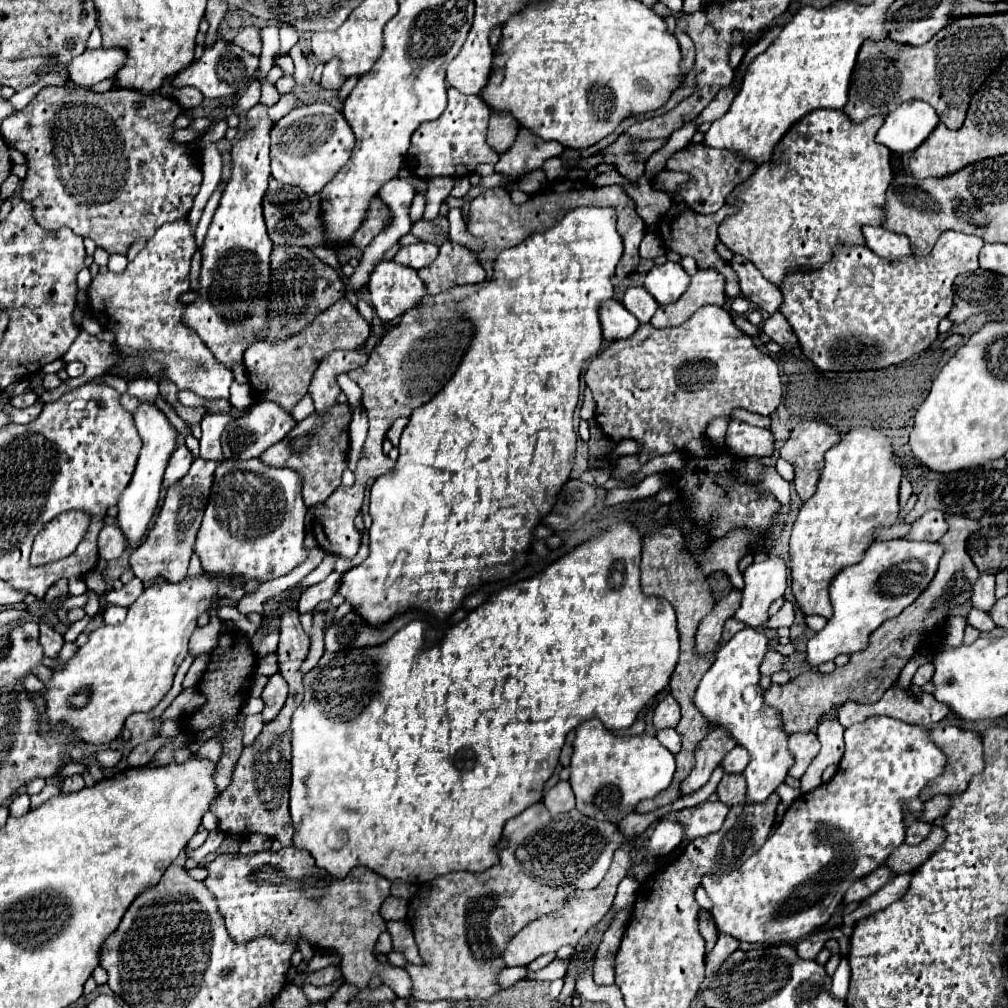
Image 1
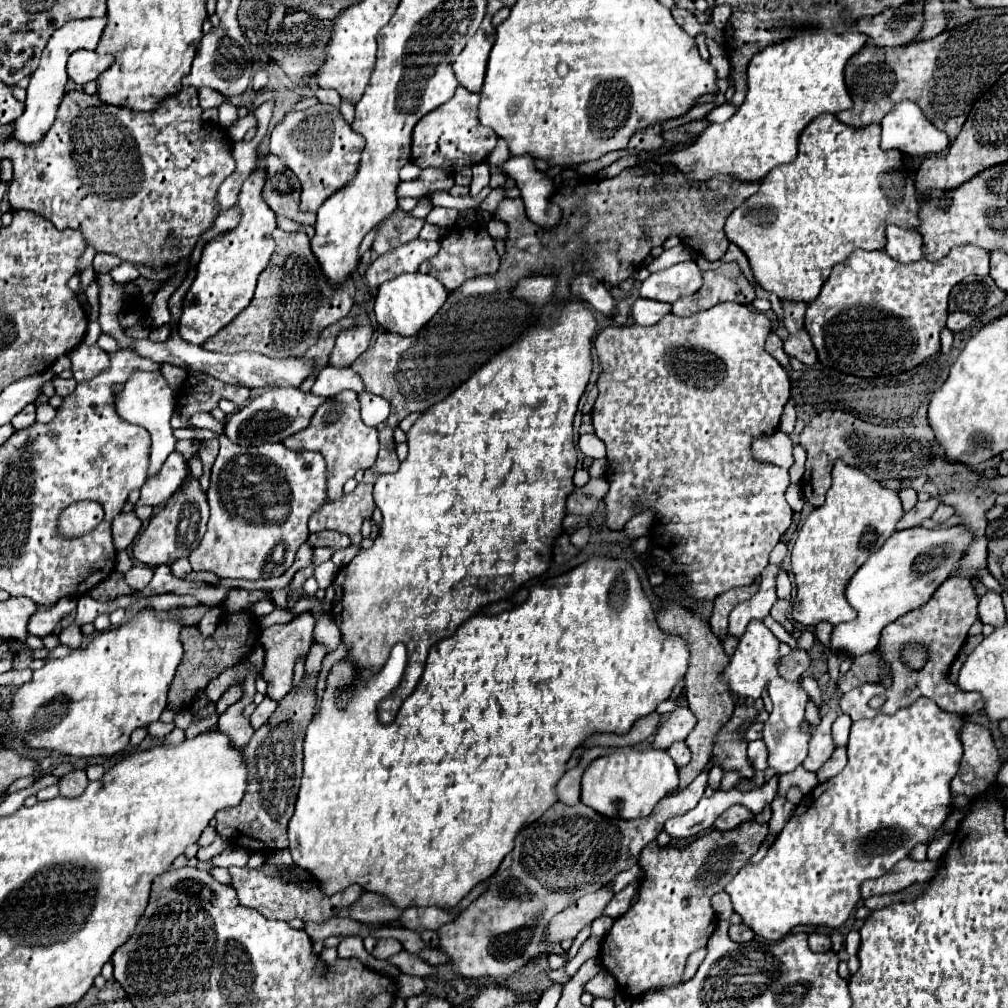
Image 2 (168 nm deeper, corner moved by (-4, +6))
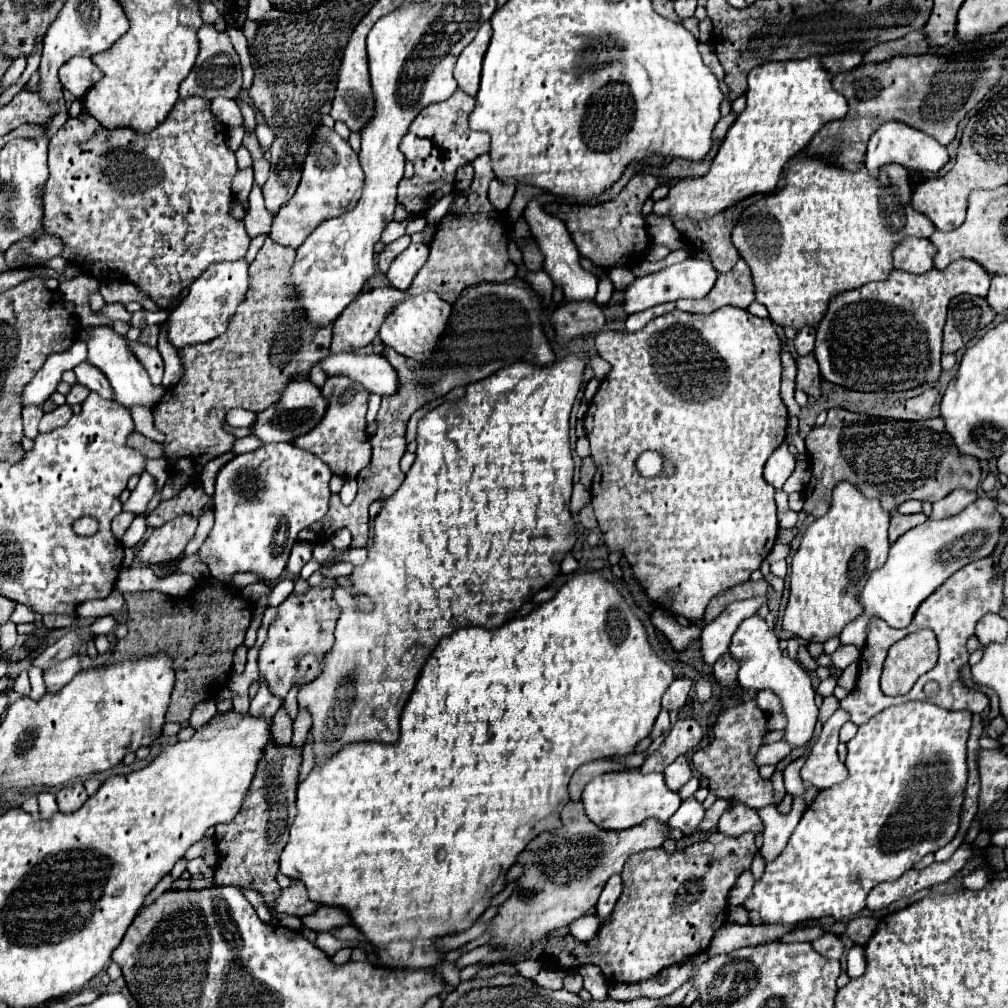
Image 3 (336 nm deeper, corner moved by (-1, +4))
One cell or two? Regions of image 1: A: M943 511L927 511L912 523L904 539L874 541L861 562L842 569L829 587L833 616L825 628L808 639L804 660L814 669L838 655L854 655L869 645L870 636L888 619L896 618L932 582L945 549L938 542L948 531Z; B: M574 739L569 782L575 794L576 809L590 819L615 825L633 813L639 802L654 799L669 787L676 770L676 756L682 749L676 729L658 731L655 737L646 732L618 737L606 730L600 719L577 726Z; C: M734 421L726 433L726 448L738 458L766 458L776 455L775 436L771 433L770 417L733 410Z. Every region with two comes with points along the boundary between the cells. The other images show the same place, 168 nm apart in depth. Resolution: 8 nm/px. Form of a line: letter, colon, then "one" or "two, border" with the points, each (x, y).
A: two, border (905, 538), (921, 540), (937, 542)
B: two, border (656, 736), (665, 747), (675, 756)
C: two, border (734, 419), (736, 418), (755, 426), (769, 429)

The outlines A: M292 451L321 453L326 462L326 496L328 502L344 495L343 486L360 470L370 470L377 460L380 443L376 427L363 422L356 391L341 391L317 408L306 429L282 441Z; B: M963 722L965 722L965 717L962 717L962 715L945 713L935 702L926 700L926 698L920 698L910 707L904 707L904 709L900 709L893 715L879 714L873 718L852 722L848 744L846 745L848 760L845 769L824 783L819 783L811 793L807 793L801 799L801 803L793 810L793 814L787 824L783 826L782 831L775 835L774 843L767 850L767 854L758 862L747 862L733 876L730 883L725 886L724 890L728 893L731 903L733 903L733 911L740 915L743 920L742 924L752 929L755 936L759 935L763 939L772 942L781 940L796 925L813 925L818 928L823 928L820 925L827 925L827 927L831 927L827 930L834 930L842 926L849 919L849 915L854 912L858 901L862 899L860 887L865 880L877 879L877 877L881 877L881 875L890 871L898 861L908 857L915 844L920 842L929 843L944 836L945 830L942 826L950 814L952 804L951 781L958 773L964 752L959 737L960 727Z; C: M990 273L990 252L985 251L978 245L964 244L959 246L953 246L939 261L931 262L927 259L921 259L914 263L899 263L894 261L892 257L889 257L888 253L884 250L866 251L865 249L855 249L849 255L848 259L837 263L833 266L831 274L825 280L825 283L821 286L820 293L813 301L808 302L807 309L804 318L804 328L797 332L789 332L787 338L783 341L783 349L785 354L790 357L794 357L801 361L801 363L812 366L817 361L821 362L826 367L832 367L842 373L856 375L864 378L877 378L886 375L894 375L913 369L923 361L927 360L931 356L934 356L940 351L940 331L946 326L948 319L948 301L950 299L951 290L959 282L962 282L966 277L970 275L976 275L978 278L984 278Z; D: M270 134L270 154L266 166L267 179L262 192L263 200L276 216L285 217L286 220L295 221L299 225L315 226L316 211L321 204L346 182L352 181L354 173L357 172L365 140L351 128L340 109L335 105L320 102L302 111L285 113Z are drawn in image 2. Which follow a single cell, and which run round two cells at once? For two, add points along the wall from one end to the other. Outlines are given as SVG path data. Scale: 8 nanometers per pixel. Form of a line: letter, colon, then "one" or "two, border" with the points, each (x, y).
A: one
B: one
C: two, border (804, 327), (810, 336), (818, 360)
D: two, border (270, 154), (272, 153), (298, 180), (301, 189), (299, 206), (304, 210), (315, 212)

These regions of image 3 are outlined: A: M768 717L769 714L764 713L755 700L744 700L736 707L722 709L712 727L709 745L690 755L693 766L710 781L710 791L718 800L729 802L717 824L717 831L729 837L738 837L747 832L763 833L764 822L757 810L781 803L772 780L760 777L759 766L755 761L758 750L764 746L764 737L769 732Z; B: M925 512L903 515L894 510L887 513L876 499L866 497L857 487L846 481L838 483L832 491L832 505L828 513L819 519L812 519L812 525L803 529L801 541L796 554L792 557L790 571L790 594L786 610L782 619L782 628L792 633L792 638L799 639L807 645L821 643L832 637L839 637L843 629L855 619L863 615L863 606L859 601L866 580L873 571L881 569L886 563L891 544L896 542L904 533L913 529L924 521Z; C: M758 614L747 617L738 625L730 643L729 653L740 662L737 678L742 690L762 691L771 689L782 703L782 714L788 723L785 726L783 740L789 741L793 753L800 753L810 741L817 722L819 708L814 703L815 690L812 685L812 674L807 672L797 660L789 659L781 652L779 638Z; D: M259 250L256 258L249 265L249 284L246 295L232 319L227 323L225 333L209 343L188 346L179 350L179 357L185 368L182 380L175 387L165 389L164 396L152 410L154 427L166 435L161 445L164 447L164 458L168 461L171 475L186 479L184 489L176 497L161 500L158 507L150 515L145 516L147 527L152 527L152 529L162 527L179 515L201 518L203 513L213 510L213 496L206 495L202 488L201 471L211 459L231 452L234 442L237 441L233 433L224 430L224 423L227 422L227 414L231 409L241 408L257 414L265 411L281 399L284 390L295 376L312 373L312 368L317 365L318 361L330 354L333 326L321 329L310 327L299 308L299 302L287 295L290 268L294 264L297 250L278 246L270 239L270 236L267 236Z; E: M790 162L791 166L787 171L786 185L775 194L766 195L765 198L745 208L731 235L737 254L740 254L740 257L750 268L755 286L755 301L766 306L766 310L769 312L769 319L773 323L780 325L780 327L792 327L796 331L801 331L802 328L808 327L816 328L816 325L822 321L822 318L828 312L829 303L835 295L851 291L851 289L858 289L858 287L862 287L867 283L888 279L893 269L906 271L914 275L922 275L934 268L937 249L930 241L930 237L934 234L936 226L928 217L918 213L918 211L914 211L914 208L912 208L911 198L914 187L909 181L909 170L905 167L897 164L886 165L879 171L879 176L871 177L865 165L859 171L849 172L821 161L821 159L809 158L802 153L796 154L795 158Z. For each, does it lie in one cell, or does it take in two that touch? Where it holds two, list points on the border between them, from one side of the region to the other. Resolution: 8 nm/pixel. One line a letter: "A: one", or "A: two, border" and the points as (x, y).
A: two, border (729, 803), (741, 802), (757, 809)
B: two, border (891, 513), (888, 524), (888, 542), (890, 544)
C: one
D: one
E: two, border (929, 238), (918, 236), (905, 238), (892, 251), (892, 264), (894, 268)

